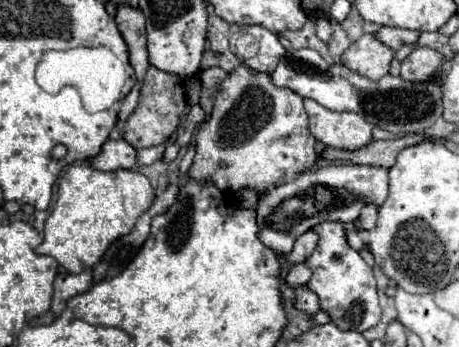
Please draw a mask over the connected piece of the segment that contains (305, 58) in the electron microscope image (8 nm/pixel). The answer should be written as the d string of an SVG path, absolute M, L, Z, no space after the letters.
M312 48L286 52L280 58L280 64L276 66L276 70L270 72L270 80L278 88L290 88L302 98L316 100L328 110L348 110L348 112L364 114L368 116L370 124L376 124L378 128L390 130L400 136L424 132L428 126L432 126L442 116L440 82L414 84L414 82L396 78L392 74L386 74L378 82L368 80L366 76L360 76L358 72L352 72L350 68L342 64L338 66L330 64Z

